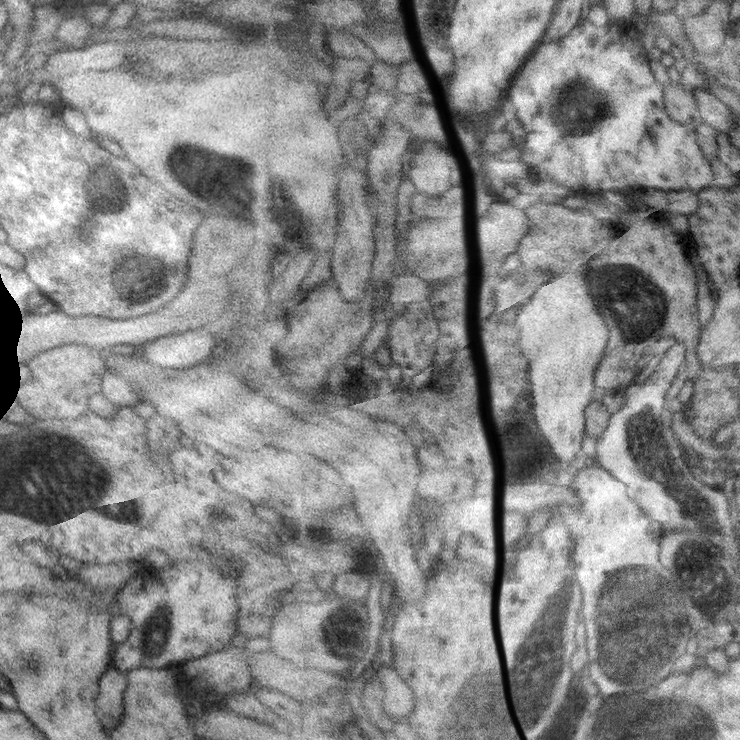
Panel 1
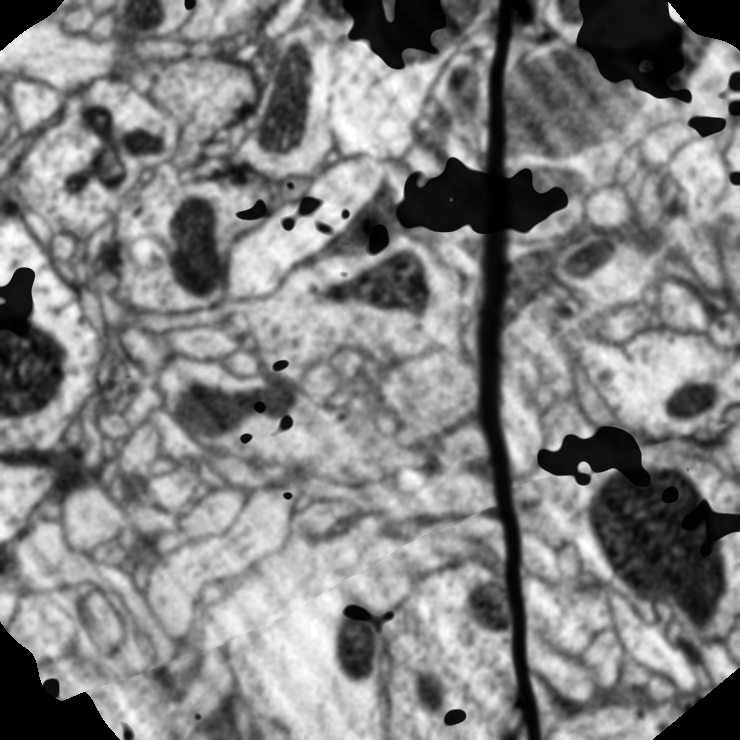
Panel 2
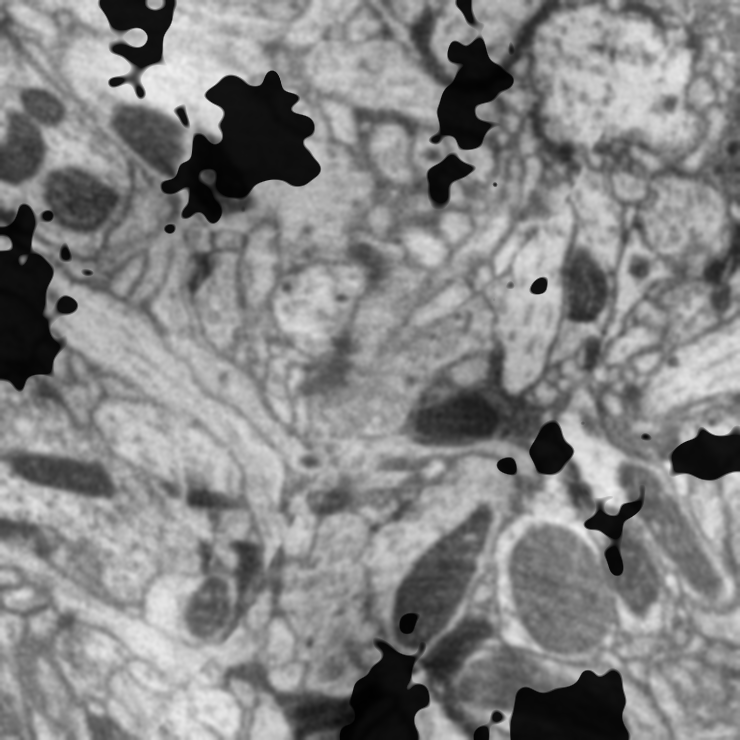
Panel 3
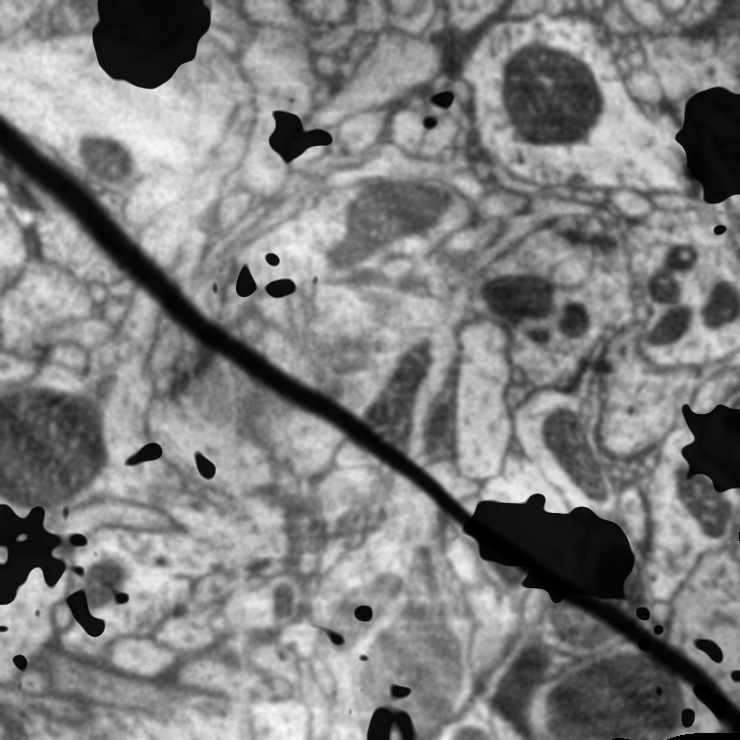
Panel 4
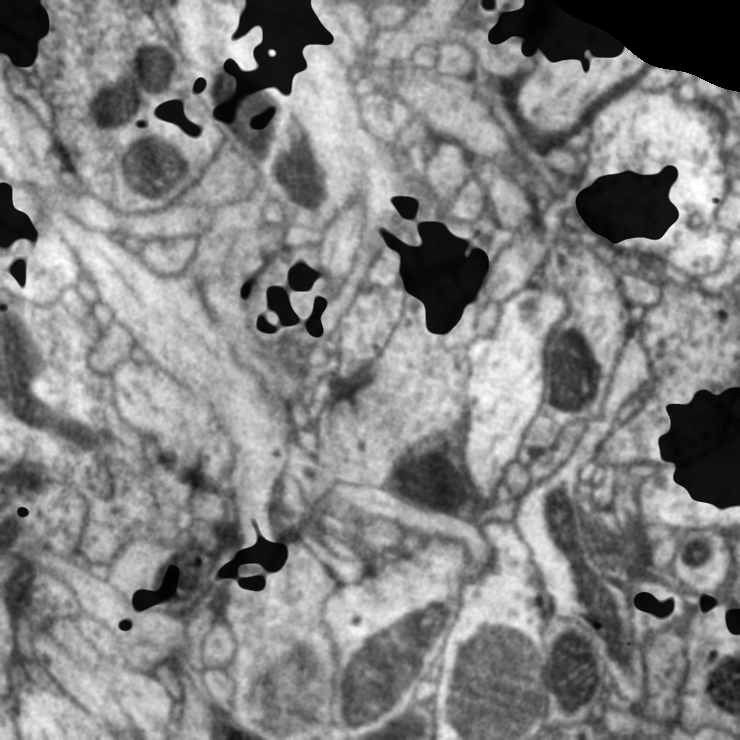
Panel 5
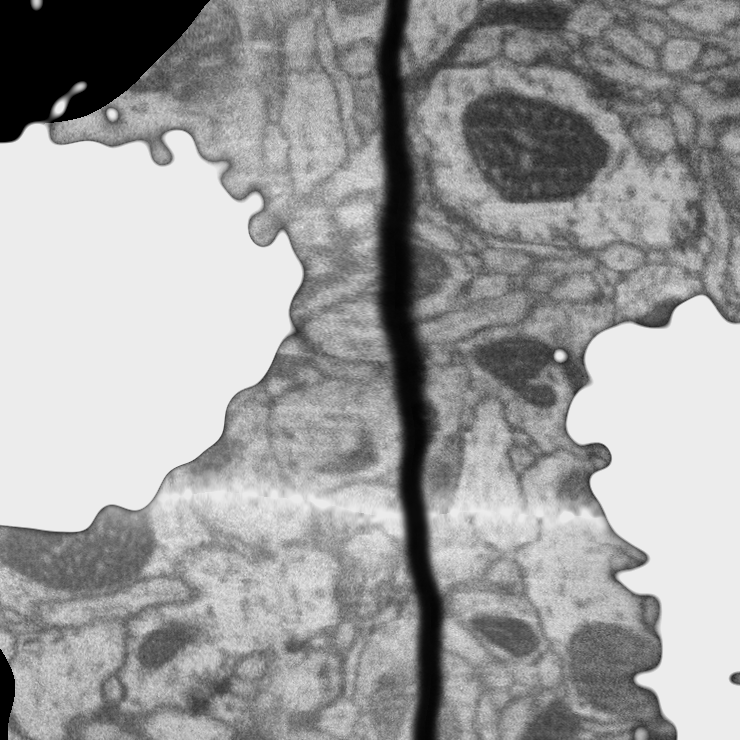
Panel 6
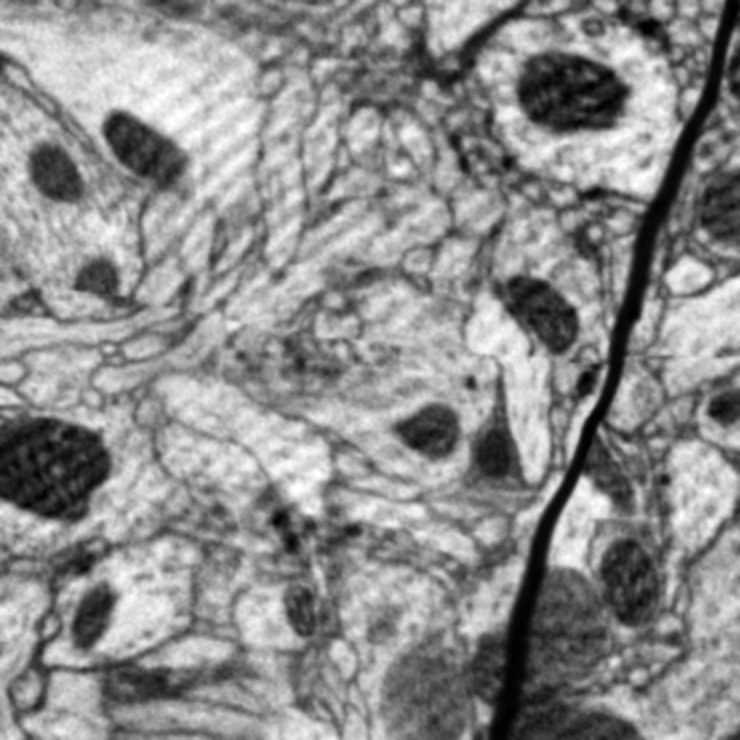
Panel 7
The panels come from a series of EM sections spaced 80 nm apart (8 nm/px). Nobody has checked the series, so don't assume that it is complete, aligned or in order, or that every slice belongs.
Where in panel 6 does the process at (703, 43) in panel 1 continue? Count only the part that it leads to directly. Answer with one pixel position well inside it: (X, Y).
(624, 40)

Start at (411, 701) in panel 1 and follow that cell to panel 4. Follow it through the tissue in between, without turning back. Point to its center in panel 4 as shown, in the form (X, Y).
(303, 636)

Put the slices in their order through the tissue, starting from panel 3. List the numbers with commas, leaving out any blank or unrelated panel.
3, 5, 1, 7, 2, 4, 6

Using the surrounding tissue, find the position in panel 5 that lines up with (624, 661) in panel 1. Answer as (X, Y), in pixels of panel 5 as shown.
(471, 714)

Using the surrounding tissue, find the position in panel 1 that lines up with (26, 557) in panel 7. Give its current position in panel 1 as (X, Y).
(85, 559)

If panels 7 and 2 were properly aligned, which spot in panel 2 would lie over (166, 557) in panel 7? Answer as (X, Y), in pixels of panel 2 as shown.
(622, 382)

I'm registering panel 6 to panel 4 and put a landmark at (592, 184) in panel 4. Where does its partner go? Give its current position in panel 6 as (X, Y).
(584, 241)

